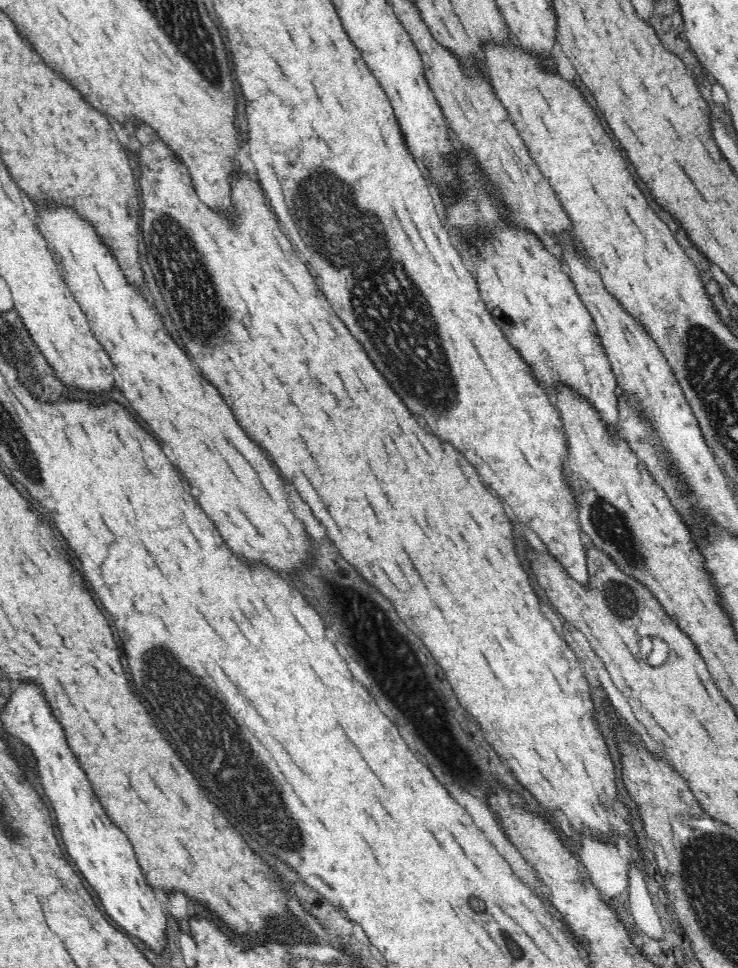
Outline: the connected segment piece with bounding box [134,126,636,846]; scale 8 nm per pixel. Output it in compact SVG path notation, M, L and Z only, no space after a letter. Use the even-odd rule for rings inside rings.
M138 126L134 132L142 144L140 154L140 186L142 192L142 236L146 244L146 260L156 276L156 282L160 286L160 292L166 300L166 306L172 314L172 320L178 328L180 338L184 340L185 348L190 352L192 362L200 368L204 378L212 382L220 390L220 396L232 406L232 414L236 414L236 422L244 426L244 432L268 452L268 456L274 462L276 470L284 477L310 478L310 480L290 480L294 488L300 492L300 498L312 508L316 520L324 524L328 538L338 548L338 552L344 556L346 562L350 562L374 588L380 588L378 592L384 594L388 600L394 602L394 610L398 612L400 620L424 642L424 646L430 650L438 666L444 670L446 680L454 686L454 694L460 700L460 706L476 718L480 724L488 744L496 750L496 754L508 764L514 778L520 782L522 788L526 788L536 802L548 812L560 810L566 814L570 826L580 834L586 832L590 838L600 842L610 842L610 832L614 836L626 836L629 843L636 844L636 832L632 829L630 809L626 804L618 802L618 784L616 784L616 768L612 754L608 750L606 738L602 738L602 732L596 724L594 714L594 702L590 694L588 680L584 678L584 672L580 670L580 662L574 656L574 652L568 648L566 642L558 636L552 622L540 612L540 602L534 594L534 588L530 584L528 572L524 570L522 562L518 560L514 534L512 534L512 522L508 520L504 506L498 498L490 494L490 490L482 484L476 470L464 460L460 452L456 452L450 444L440 446L442 442L434 438L432 434L426 434L418 424L416 418L408 412L408 408L402 404L402 400L394 394L390 384L384 380L384 376L374 368L374 364L368 360L368 354L364 348L356 342L356 338L348 332L344 322L334 314L324 294L318 290L315 279L308 274L306 266L296 258L290 240L280 232L276 218L266 208L262 187L252 182L248 174L240 174L234 180L232 186L232 202L238 212L238 226L232 228L226 218L212 212L208 206L204 206L196 190L192 190L192 180L182 162L176 160L176 156L170 152L170 148L152 132L148 126Z

